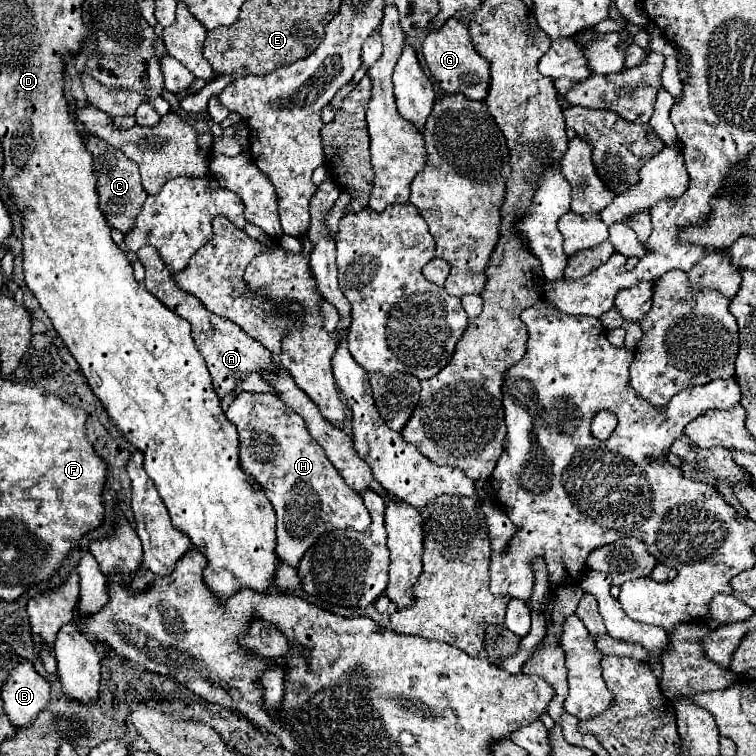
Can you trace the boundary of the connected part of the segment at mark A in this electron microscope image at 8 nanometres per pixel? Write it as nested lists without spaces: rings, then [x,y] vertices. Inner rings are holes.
[[[141,248],[137,252],[137,256],[145,268],[145,288],[153,296],[157,296],[169,310],[173,310],[177,316],[185,318],[191,324],[191,332],[193,332],[191,338],[193,338],[197,350],[203,354],[203,360],[207,364],[211,380],[213,380],[213,388],[219,398],[235,392],[237,384],[243,382],[249,374],[267,372],[267,368],[275,366],[271,352],[267,352],[267,348],[263,348],[263,344],[259,344],[255,338],[247,336],[235,322],[211,314],[199,300],[195,300],[195,296],[177,288],[171,272],[167,272],[167,268],[163,266],[155,248]]]

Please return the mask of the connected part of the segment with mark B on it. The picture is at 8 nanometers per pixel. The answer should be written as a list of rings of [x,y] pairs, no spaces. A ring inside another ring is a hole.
[[[19,660],[1,688],[3,714],[13,726],[23,728],[49,704],[51,684],[43,680],[29,660]]]

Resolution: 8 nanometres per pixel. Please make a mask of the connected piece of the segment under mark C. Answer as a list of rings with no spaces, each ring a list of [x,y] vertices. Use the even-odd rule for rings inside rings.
[[[89,136],[87,138],[87,148],[93,154],[95,172],[97,172],[97,178],[99,178],[99,182],[97,182],[99,206],[101,206],[109,226],[121,230],[123,234],[127,234],[133,228],[135,218],[139,216],[139,212],[143,208],[143,202],[147,198],[147,192],[141,186],[139,168],[123,152],[119,152],[117,148],[111,148],[105,140],[101,140],[97,136]]]

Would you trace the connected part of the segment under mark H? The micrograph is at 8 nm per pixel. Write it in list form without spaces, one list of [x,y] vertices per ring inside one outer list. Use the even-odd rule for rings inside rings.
[[[239,392],[225,416],[235,424],[239,434],[239,464],[243,472],[263,486],[263,492],[277,514],[275,554],[283,564],[297,568],[303,554],[327,530],[369,528],[371,518],[361,496],[345,484],[327,460],[323,448],[315,444],[305,428],[305,420],[287,408],[279,396]]]

